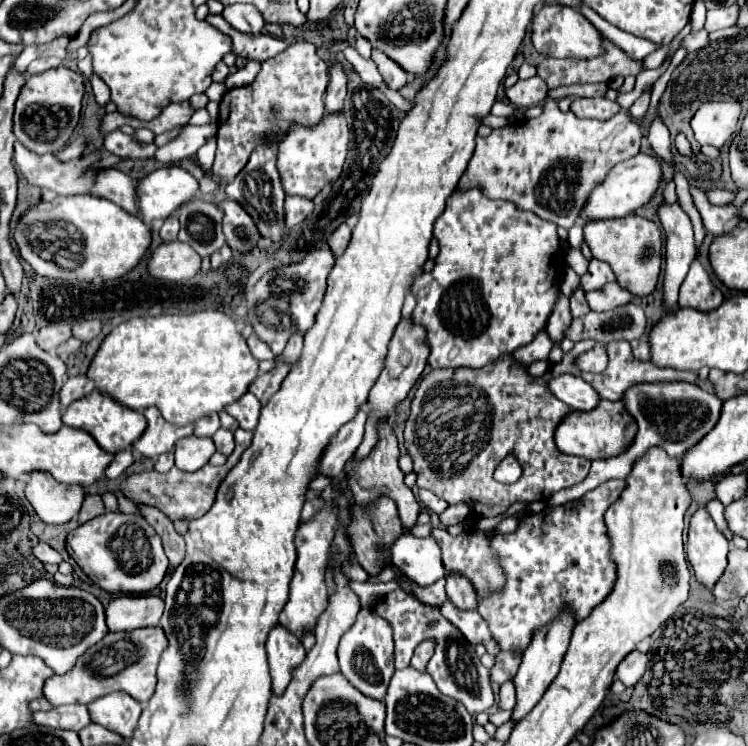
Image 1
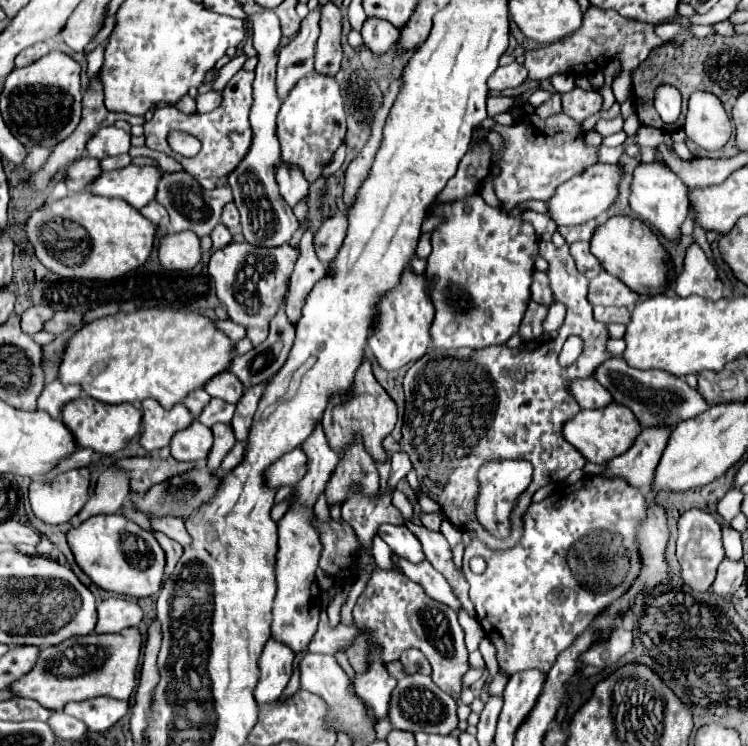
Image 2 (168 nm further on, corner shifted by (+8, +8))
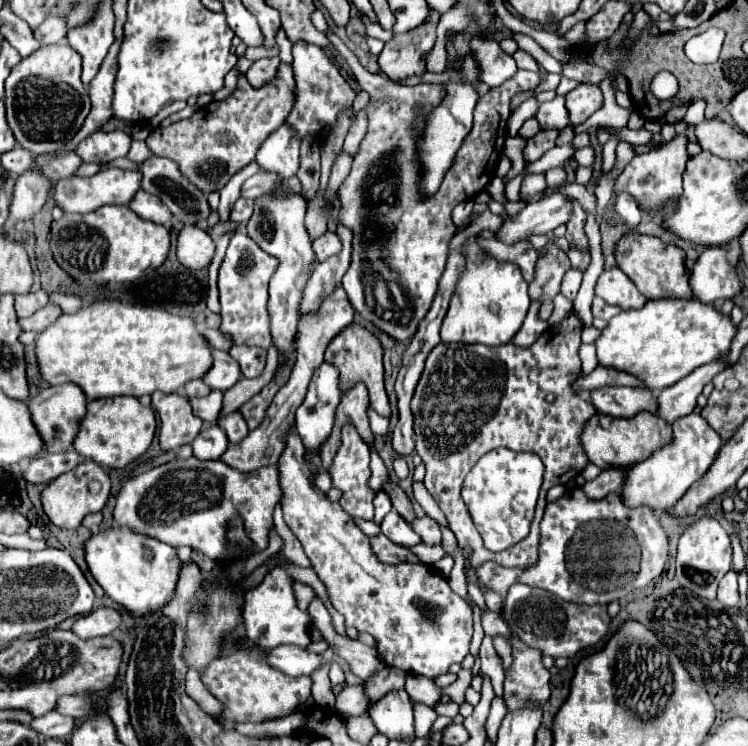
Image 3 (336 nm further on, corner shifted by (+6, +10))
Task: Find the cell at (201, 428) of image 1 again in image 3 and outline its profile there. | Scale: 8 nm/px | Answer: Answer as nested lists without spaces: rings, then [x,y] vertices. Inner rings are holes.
[[[192,380],[190,384],[186,384],[184,394],[186,394],[188,398],[194,398],[194,396],[208,396],[208,394],[210,394],[210,388],[208,388],[202,380]]]

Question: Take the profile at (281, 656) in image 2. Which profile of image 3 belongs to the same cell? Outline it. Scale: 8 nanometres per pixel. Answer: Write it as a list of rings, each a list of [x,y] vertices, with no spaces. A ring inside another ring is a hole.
[[[246,648],[246,652],[230,652],[218,660],[214,660],[204,676],[202,676],[206,688],[224,702],[224,722],[222,726],[226,730],[232,730],[232,722],[262,722],[266,718],[280,718],[286,714],[292,714],[296,706],[306,702],[310,696],[312,680],[308,676],[292,678],[284,672],[278,672],[276,668],[270,668],[266,660],[262,660],[262,648]]]

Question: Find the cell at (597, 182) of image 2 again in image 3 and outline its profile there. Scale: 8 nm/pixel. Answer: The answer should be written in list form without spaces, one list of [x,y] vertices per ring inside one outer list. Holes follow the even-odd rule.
[[[560,190],[544,196],[538,202],[528,204],[514,220],[504,222],[498,230],[498,240],[504,244],[516,244],[530,234],[550,234],[558,226],[566,226],[574,214],[572,198]]]

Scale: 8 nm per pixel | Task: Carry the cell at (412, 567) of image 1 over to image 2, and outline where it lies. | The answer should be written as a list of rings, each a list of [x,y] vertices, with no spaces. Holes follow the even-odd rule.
[[[382,524],[378,528],[380,538],[390,546],[390,550],[402,558],[408,558],[410,562],[424,560],[424,552],[420,548],[420,542],[416,542],[416,536],[404,526],[394,524]]]

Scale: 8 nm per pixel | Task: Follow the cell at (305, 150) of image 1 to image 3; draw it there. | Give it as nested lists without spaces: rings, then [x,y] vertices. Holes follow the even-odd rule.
[[[296,42],[292,46],[292,56],[294,56],[292,62],[294,78],[296,78],[296,104],[286,118],[286,124],[294,128],[298,140],[304,140],[306,136],[320,136],[324,122],[334,122],[334,126],[338,126],[338,116],[344,110],[352,108],[356,92],[340,74],[338,66],[326,56],[324,48],[308,42]]]

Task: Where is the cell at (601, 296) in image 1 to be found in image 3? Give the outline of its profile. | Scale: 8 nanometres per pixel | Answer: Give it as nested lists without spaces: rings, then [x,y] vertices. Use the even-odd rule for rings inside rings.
[[[620,268],[602,272],[596,282],[594,294],[602,298],[606,304],[620,306],[622,310],[642,308],[646,304],[646,298],[636,290],[632,280]]]

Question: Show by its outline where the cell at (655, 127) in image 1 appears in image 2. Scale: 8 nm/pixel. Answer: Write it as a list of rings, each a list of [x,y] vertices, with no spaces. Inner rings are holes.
[[[692,244],[688,248],[684,270],[674,280],[674,292],[682,298],[688,298],[692,294],[704,296],[708,300],[722,298],[722,282],[718,278],[718,272],[698,244]]]

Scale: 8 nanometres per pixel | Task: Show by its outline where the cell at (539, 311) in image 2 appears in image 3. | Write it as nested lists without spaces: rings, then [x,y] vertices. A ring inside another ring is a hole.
[[[546,244],[536,264],[536,278],[530,282],[532,302],[550,302],[560,292],[560,282],[570,268],[568,256],[554,244]]]

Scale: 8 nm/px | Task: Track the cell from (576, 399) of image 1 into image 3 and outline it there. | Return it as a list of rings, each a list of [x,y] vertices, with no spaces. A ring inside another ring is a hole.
[[[628,386],[596,388],[594,392],[590,392],[590,398],[598,412],[610,416],[630,418],[642,410],[656,412],[656,396],[649,389],[628,388]]]

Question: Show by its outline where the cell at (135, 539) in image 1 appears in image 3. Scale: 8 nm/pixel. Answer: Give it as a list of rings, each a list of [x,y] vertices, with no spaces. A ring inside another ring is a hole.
[[[112,526],[90,536],[84,550],[86,564],[94,580],[116,604],[124,606],[136,616],[162,608],[174,594],[180,558],[176,556],[174,548],[162,544],[160,540],[154,540],[150,536],[138,536],[138,532],[130,532],[130,528]]]

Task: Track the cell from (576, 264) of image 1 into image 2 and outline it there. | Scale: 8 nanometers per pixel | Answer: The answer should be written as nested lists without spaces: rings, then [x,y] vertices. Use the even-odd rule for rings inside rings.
[[[540,240],[538,252],[548,262],[546,276],[550,280],[554,302],[560,302],[566,306],[566,318],[556,338],[542,342],[534,350],[508,348],[506,344],[490,346],[482,350],[472,350],[472,348],[430,350],[422,358],[418,358],[404,376],[406,412],[404,412],[404,426],[402,426],[402,448],[412,460],[412,466],[420,480],[420,488],[426,488],[428,496],[432,496],[440,504],[444,516],[456,528],[460,528],[462,532],[464,530],[474,532],[478,540],[482,540],[488,548],[494,550],[506,550],[519,543],[523,534],[522,518],[524,516],[522,514],[526,514],[532,502],[532,494],[538,488],[550,482],[562,482],[576,468],[584,468],[586,464],[584,456],[572,444],[568,444],[562,436],[564,422],[568,422],[580,411],[579,405],[568,392],[568,386],[570,386],[570,380],[590,378],[592,370],[596,370],[596,366],[604,362],[604,358],[610,358],[610,354],[606,352],[606,340],[608,340],[606,326],[592,318],[592,304],[586,300],[588,280],[576,270],[576,264],[572,256],[568,254],[568,244],[562,248],[556,248],[552,242]],[[570,334],[580,336],[584,342],[584,348],[578,360],[574,360],[570,366],[560,366],[558,354]],[[486,458],[524,458],[532,462],[534,466],[532,486],[528,486],[528,490],[520,496],[520,502],[516,504],[516,510],[510,516],[513,525],[510,529],[511,534],[504,541],[490,536],[476,522],[476,516],[472,518],[472,510],[476,510],[476,470],[486,462]]]

